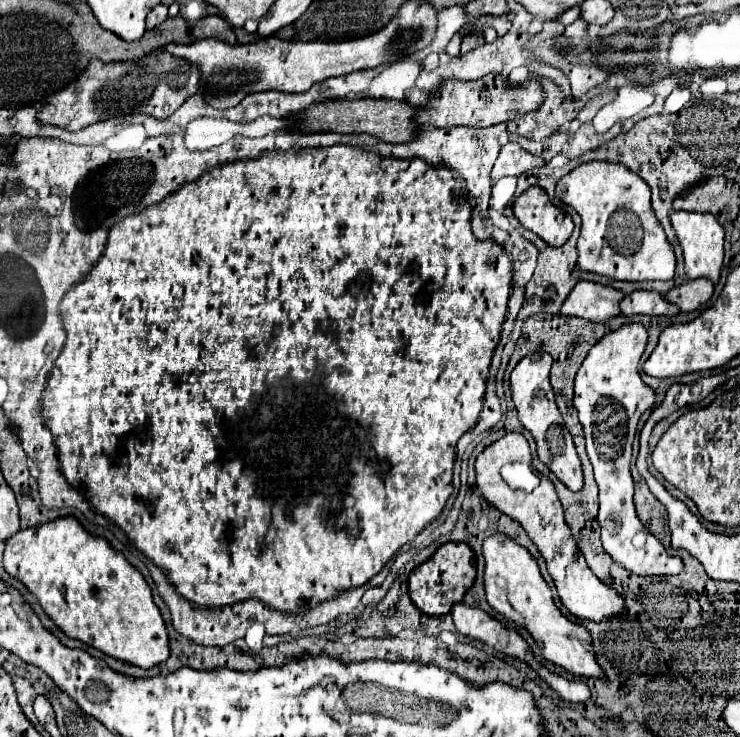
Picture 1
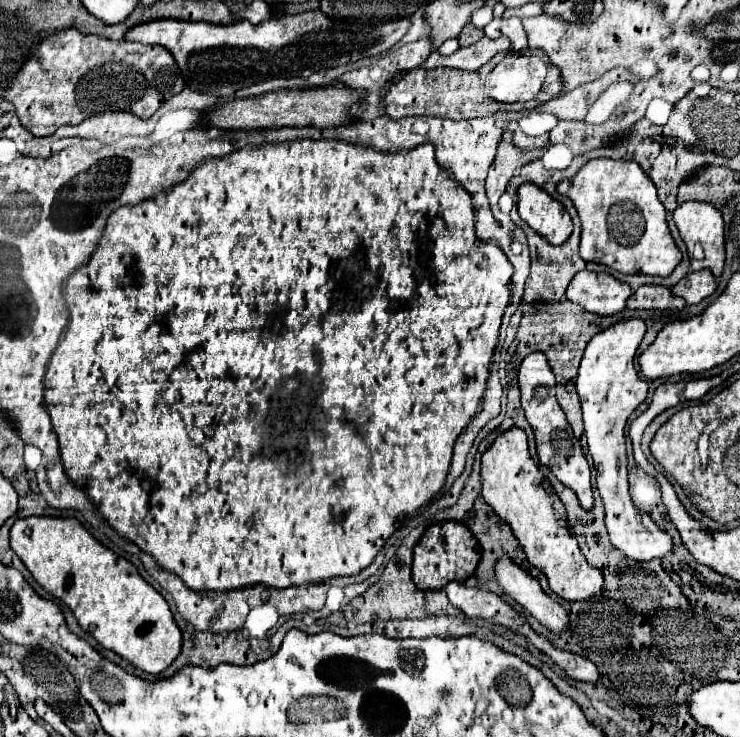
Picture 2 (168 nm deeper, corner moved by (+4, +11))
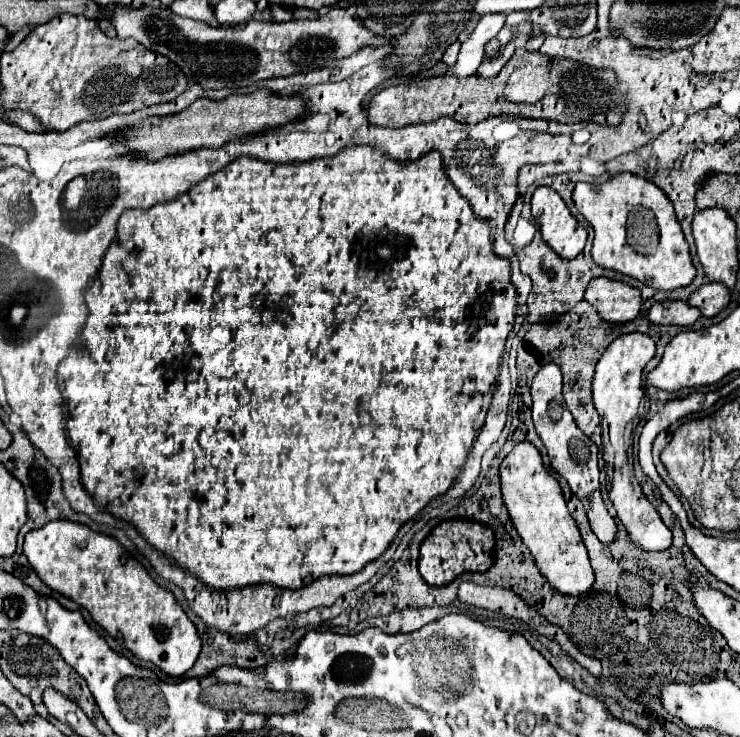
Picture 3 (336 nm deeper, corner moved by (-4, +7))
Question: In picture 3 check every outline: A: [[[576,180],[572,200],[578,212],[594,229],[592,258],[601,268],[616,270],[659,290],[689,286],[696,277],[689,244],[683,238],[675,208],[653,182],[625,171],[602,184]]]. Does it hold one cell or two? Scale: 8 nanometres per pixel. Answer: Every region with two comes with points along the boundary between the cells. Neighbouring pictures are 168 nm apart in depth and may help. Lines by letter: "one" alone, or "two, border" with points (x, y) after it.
A: one

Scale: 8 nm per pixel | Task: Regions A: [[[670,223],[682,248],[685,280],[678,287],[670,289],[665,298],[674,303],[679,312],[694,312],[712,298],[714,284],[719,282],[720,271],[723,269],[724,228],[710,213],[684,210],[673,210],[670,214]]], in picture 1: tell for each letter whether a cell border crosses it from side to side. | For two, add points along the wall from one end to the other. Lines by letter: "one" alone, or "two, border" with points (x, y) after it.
A: two, border (685, 280), (705, 277), (713, 284)

